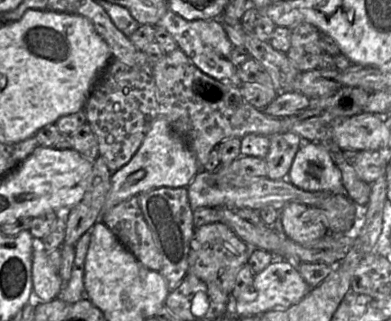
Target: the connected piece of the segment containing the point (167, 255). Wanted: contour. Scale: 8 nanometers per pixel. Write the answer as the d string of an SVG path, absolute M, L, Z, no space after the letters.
M159 187L138 195L143 215L150 227L156 247L161 255L161 270L169 293L176 289L189 270L191 241L196 226L193 219L187 187Z

